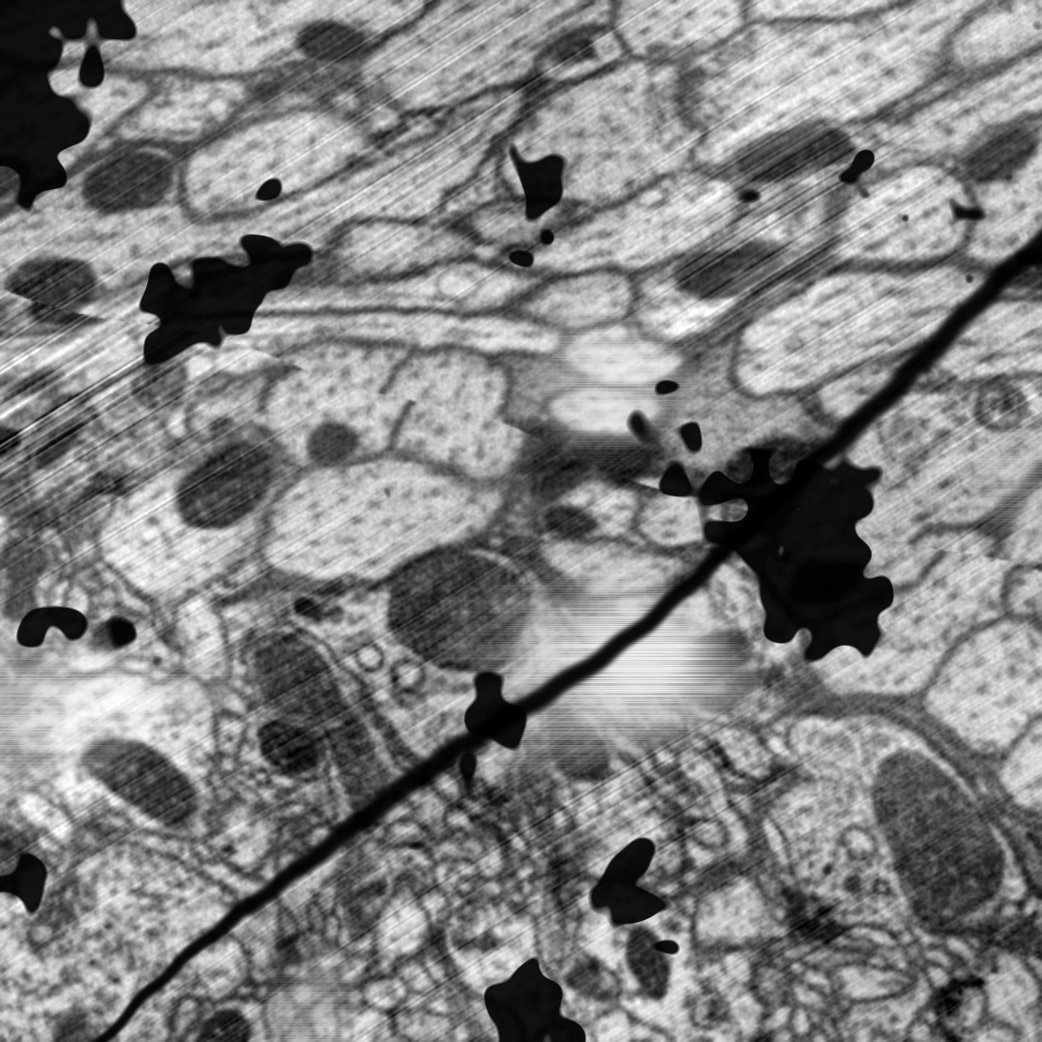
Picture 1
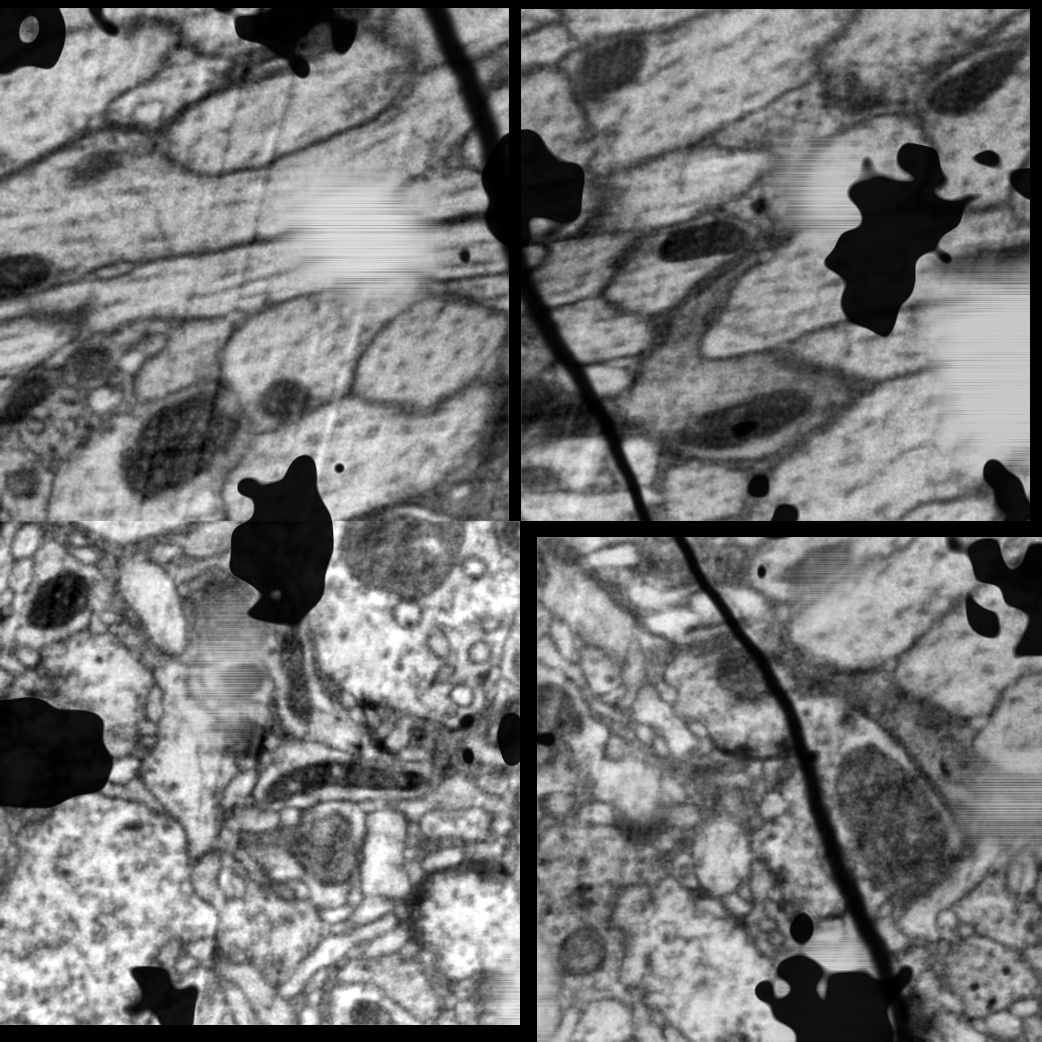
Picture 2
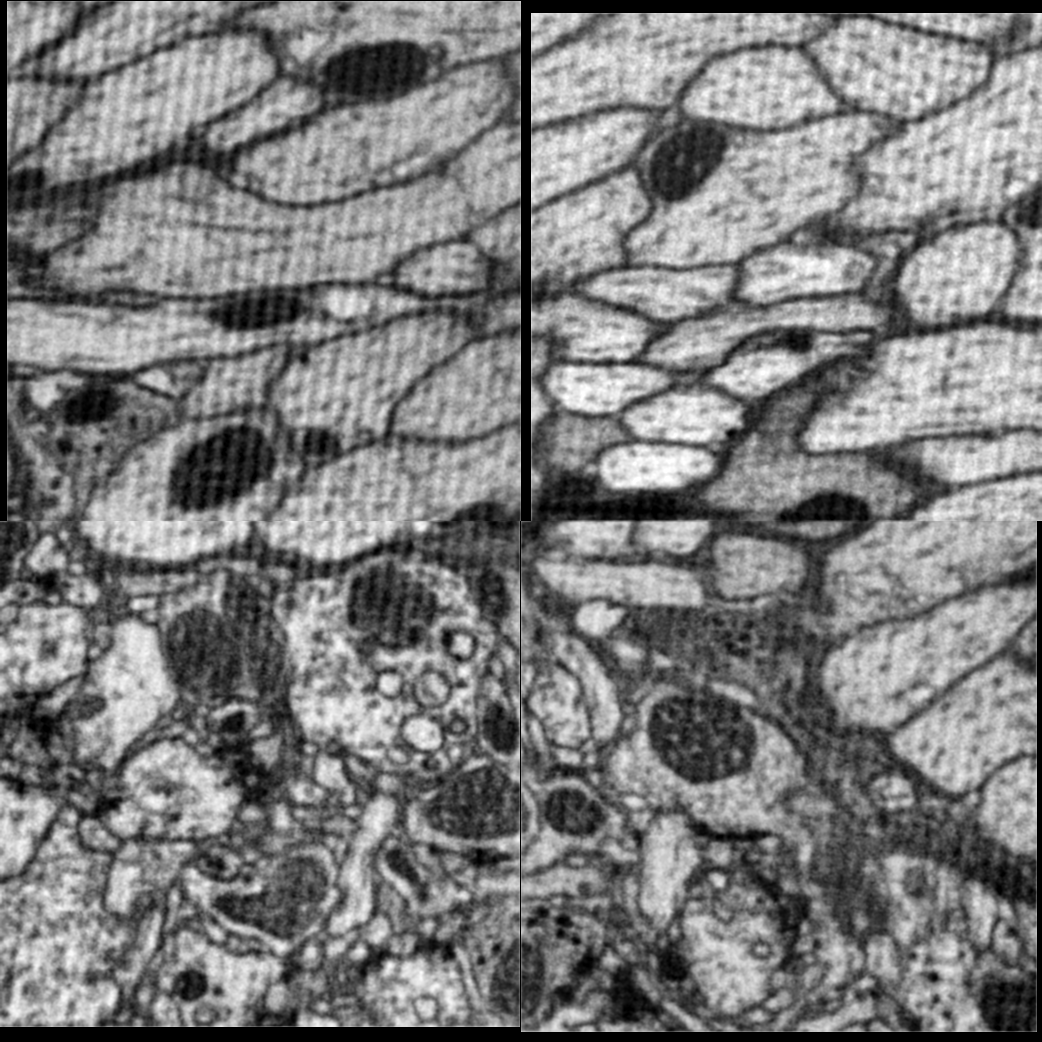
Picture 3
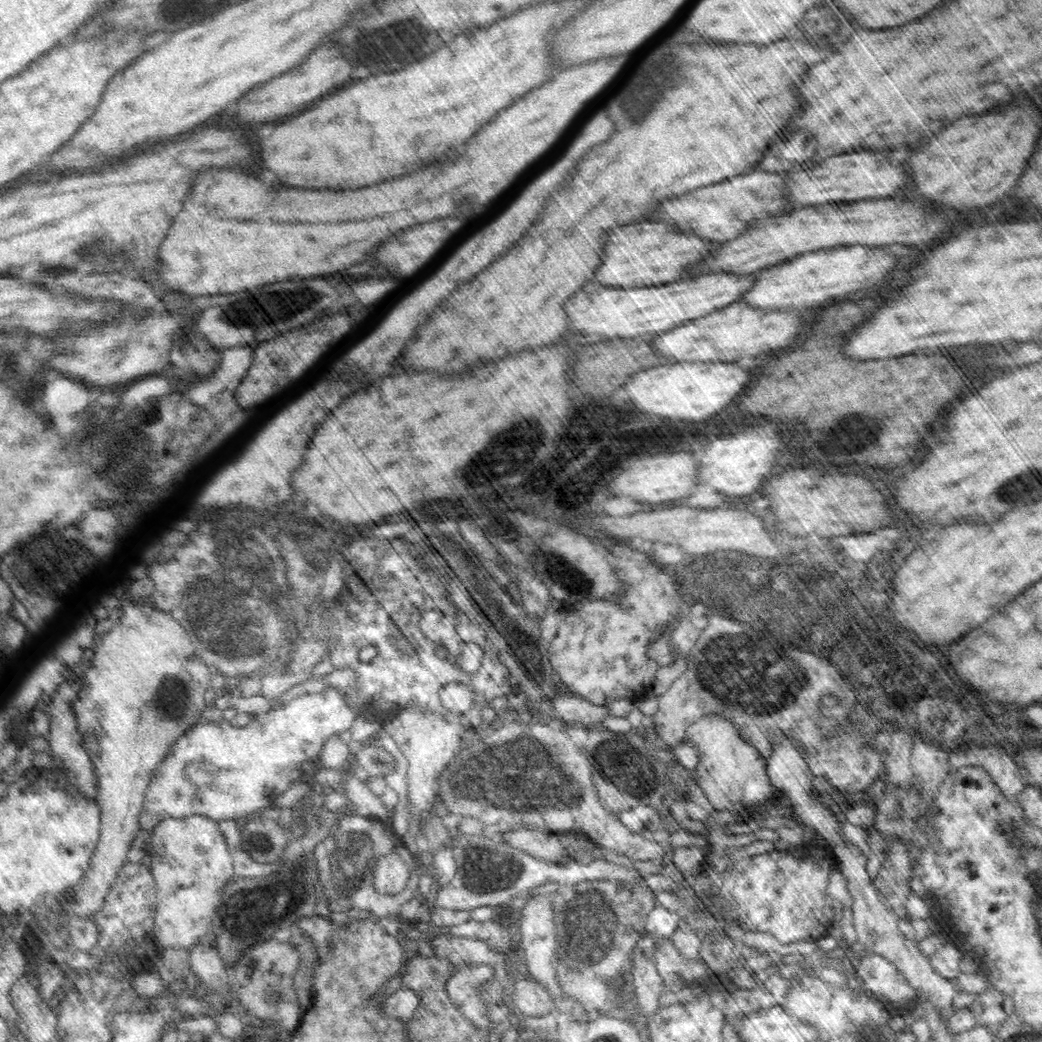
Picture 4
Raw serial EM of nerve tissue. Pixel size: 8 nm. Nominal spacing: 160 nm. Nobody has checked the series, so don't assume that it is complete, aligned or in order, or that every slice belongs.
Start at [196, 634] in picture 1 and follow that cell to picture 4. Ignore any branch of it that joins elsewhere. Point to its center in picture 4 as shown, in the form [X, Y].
[145, 686]

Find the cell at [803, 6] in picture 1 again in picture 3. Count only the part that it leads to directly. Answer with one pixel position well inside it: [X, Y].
[882, 68]

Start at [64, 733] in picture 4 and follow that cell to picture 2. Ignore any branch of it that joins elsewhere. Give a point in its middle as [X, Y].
[102, 885]

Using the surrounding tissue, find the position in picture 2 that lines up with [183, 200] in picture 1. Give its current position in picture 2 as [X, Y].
[144, 187]

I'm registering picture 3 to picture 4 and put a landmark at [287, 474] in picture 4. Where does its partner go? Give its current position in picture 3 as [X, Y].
[282, 520]

